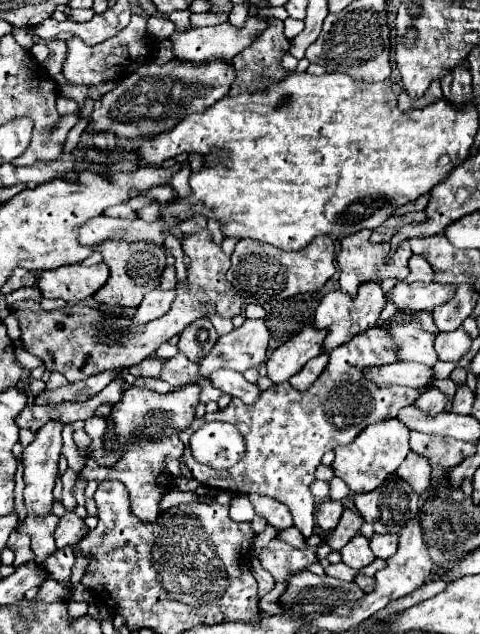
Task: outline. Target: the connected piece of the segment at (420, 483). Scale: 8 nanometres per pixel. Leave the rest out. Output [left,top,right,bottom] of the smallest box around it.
[397,451,431,495]

